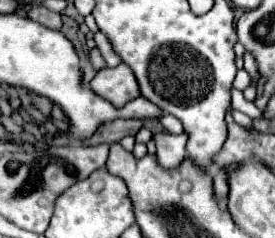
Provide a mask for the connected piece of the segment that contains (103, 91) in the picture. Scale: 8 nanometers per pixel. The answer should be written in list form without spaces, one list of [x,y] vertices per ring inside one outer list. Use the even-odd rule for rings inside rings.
[[[124,63],[114,69],[100,69],[88,87],[114,107],[124,107],[124,103],[140,95],[138,83]]]

